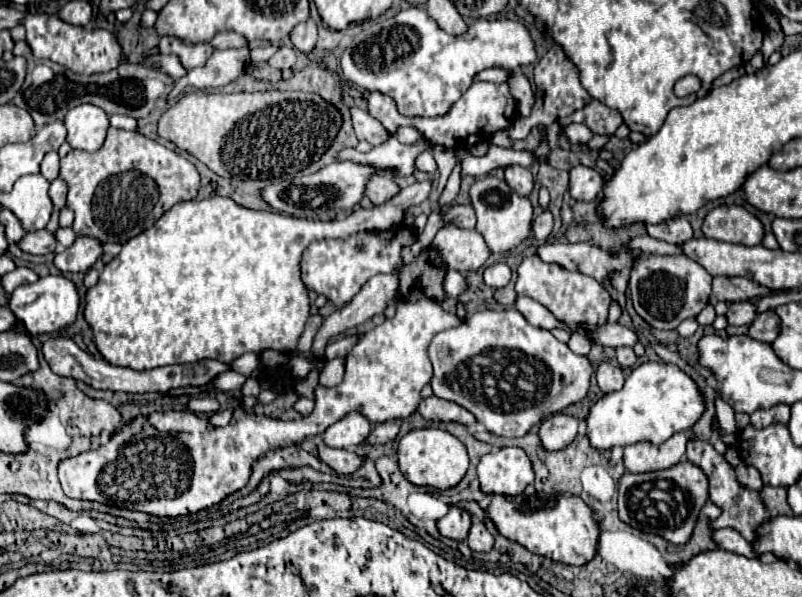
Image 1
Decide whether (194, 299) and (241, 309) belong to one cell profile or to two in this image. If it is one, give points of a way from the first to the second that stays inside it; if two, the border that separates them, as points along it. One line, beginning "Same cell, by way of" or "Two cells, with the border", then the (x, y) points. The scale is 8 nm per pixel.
Same cell, by way of (215, 303)

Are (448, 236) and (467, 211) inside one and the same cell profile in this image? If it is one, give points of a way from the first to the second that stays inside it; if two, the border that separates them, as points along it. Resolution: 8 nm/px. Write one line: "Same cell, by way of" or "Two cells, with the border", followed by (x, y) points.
Two cells, with the border (446, 224), (453, 222), (455, 225), (458, 225), (463, 229), (476, 230)

